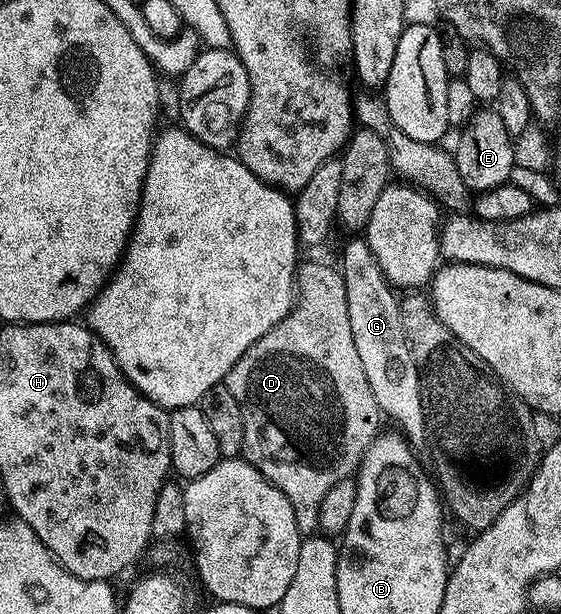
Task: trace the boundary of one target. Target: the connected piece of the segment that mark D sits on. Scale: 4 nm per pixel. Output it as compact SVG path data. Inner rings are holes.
M303 259L298 265L294 309L243 353L224 382L240 402L240 414L244 414L242 456L292 502L292 514L296 514L302 537L315 535L324 494L341 479L357 473L362 457L380 432L378 403L356 352L341 271L335 265L333 268L318 260Z

